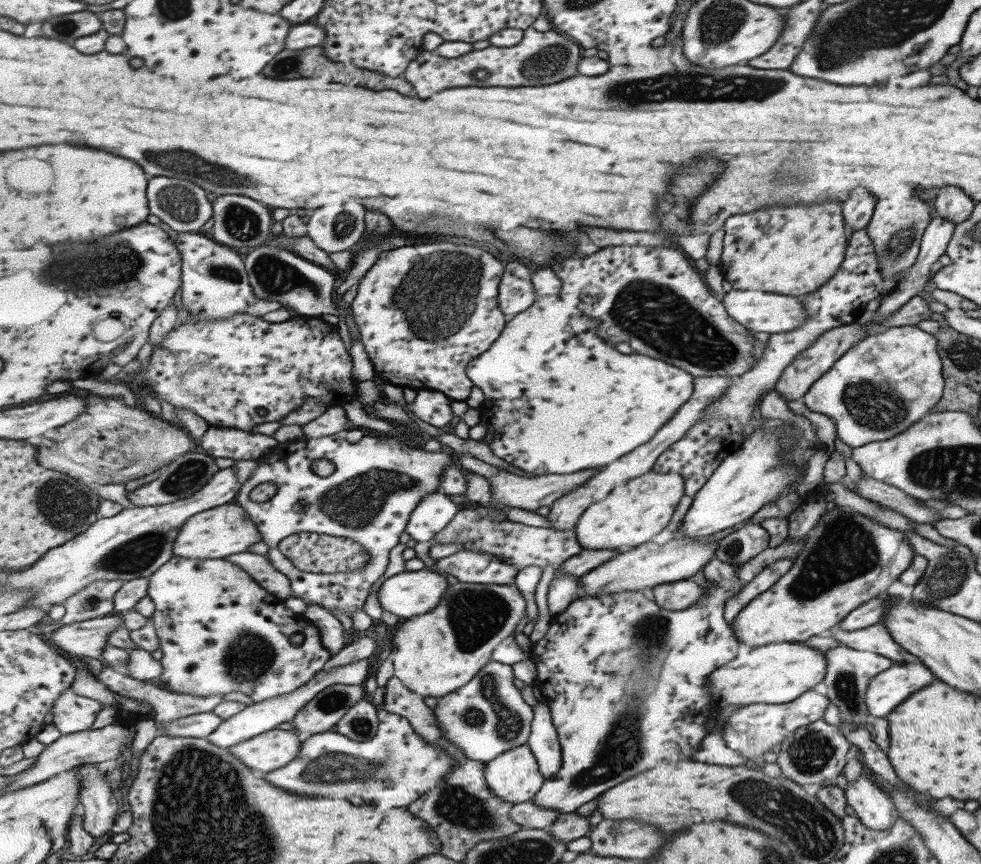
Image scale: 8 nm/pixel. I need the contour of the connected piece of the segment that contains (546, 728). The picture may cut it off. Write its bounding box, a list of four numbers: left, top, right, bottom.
[528,702,562,779]

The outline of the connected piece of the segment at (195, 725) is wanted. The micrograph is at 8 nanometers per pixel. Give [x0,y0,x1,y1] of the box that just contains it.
[155,712,224,739]

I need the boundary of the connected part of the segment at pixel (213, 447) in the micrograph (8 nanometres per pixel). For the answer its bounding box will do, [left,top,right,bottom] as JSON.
[200,426,279,462]

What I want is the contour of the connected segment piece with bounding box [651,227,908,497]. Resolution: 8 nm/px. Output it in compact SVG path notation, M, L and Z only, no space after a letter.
M865 227L854 230L846 242L845 254L840 262L839 268L814 291L798 297L802 302L806 319L793 330L787 332L770 334L767 344L762 349L761 359L752 365L747 373L736 377L730 377L728 387L724 393L714 400L705 410L706 412L690 429L673 444L670 444L664 452L657 457L651 471L655 473L680 474L685 480L684 494L693 496L704 484L708 482L709 476L717 469L723 456L719 456L722 450L731 448L732 434L743 435L743 428L749 422L751 410L755 400L759 398L760 392L772 390L790 362L802 350L811 346L818 336L837 326L846 325L865 313L865 305L869 300L882 297L893 290L908 271L903 269L900 273L893 275L890 280L885 280L878 269L877 258L873 254L873 246L867 236Z

